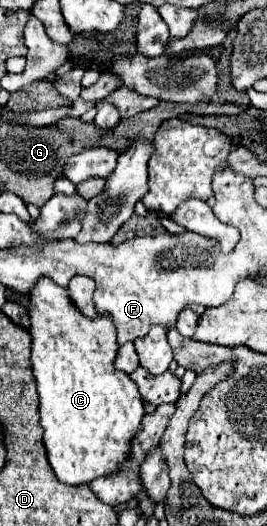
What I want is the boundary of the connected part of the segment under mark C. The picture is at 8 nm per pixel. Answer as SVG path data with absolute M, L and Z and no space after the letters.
M40 277L32 287L28 315L28 331L32 337L30 361L38 387L40 427L44 429L44 447L58 481L66 485L80 485L90 483L94 477L116 471L130 453L130 441L144 417L144 401L140 399L138 387L130 375L114 367L118 343L110 315L98 313L94 319L86 317L70 299L68 289L54 285L50 277Z

